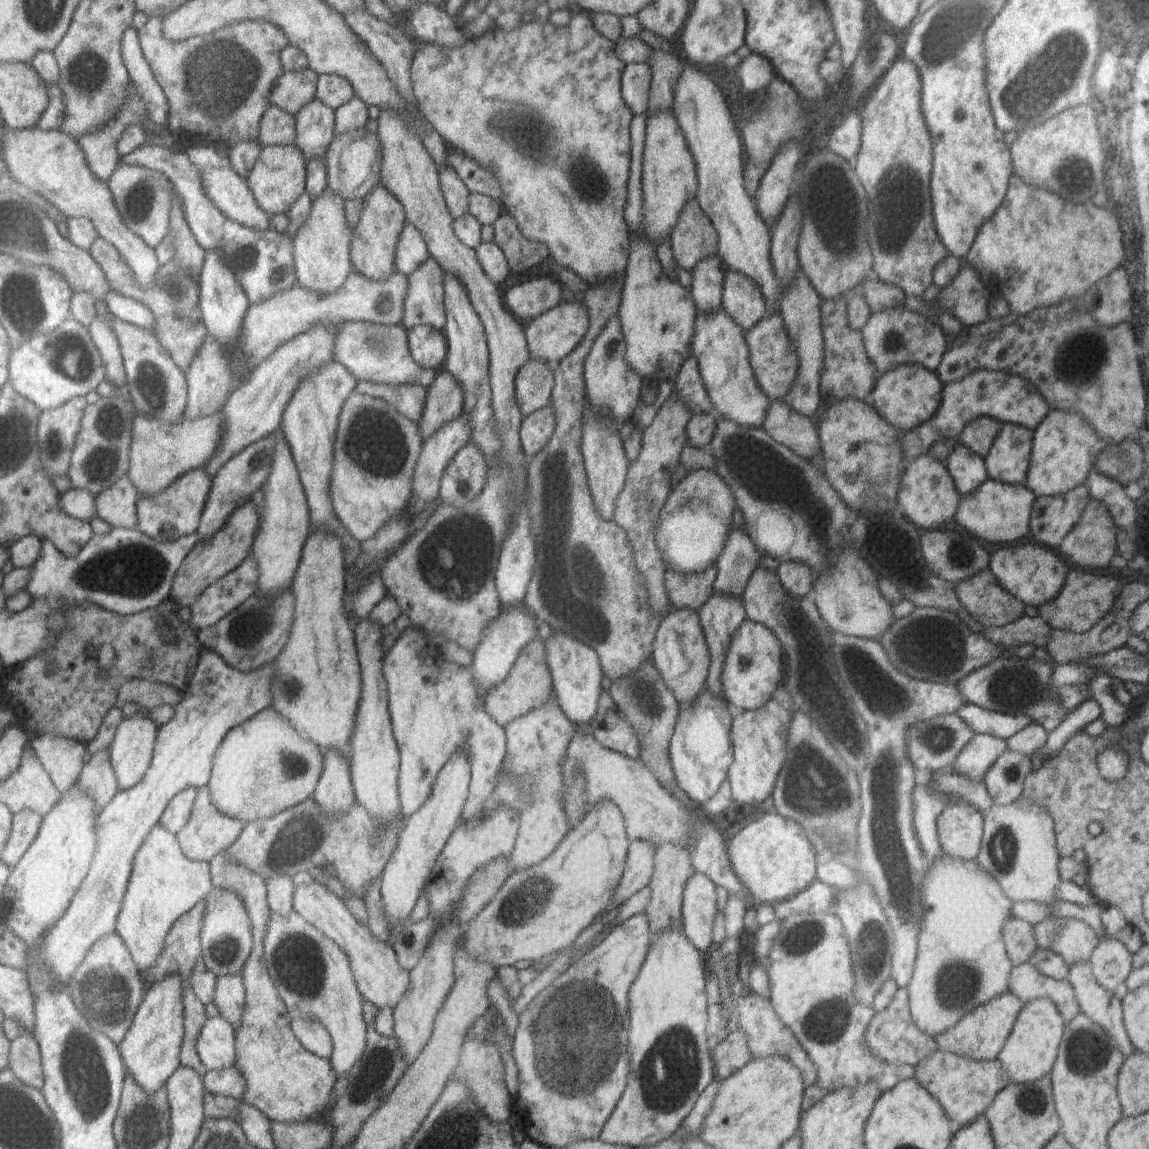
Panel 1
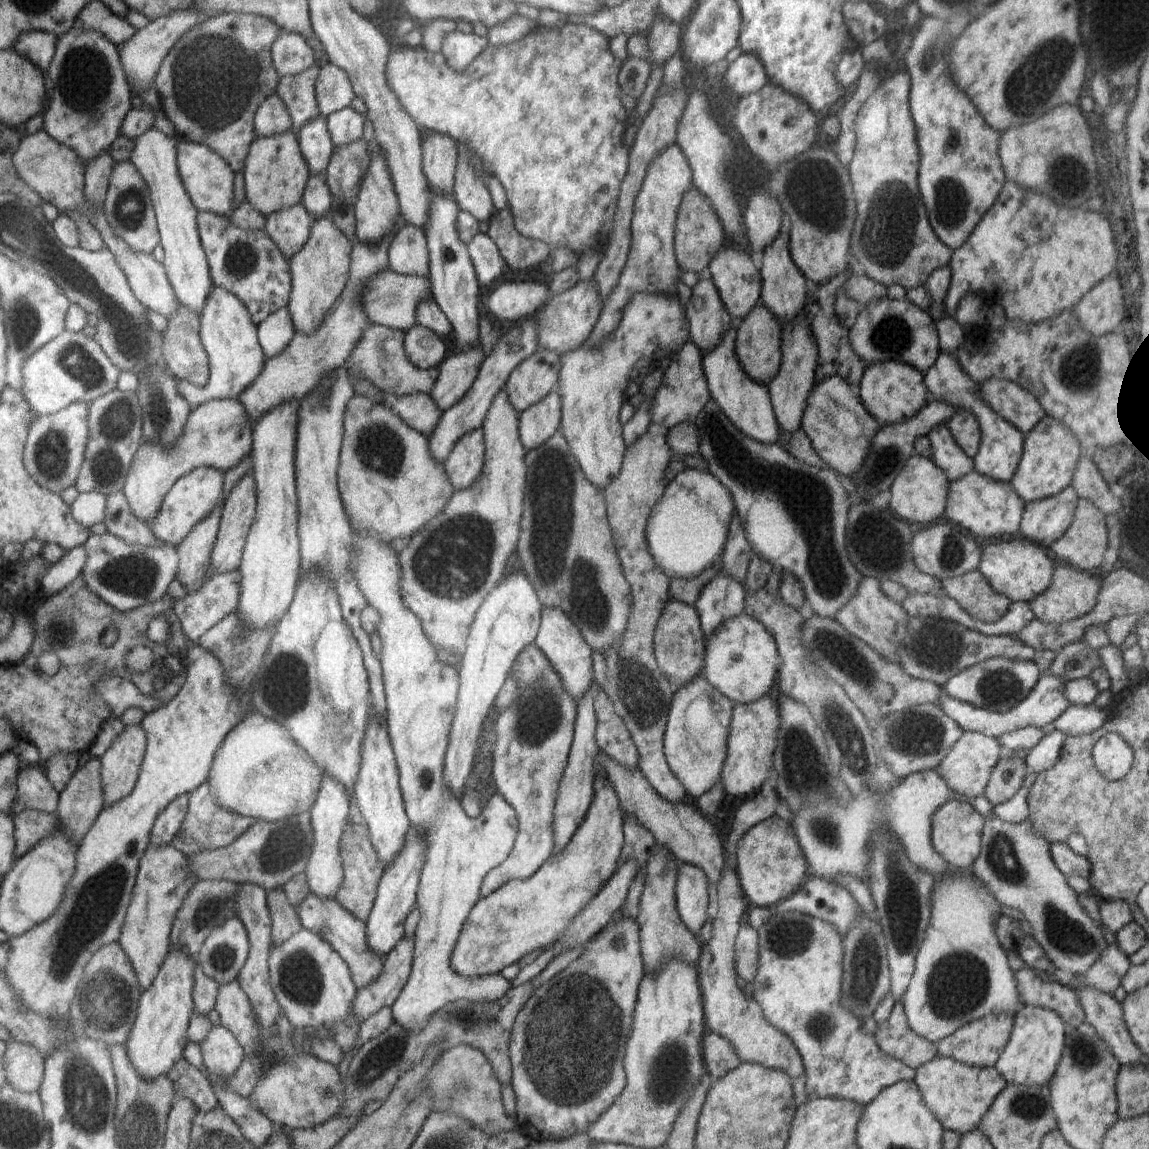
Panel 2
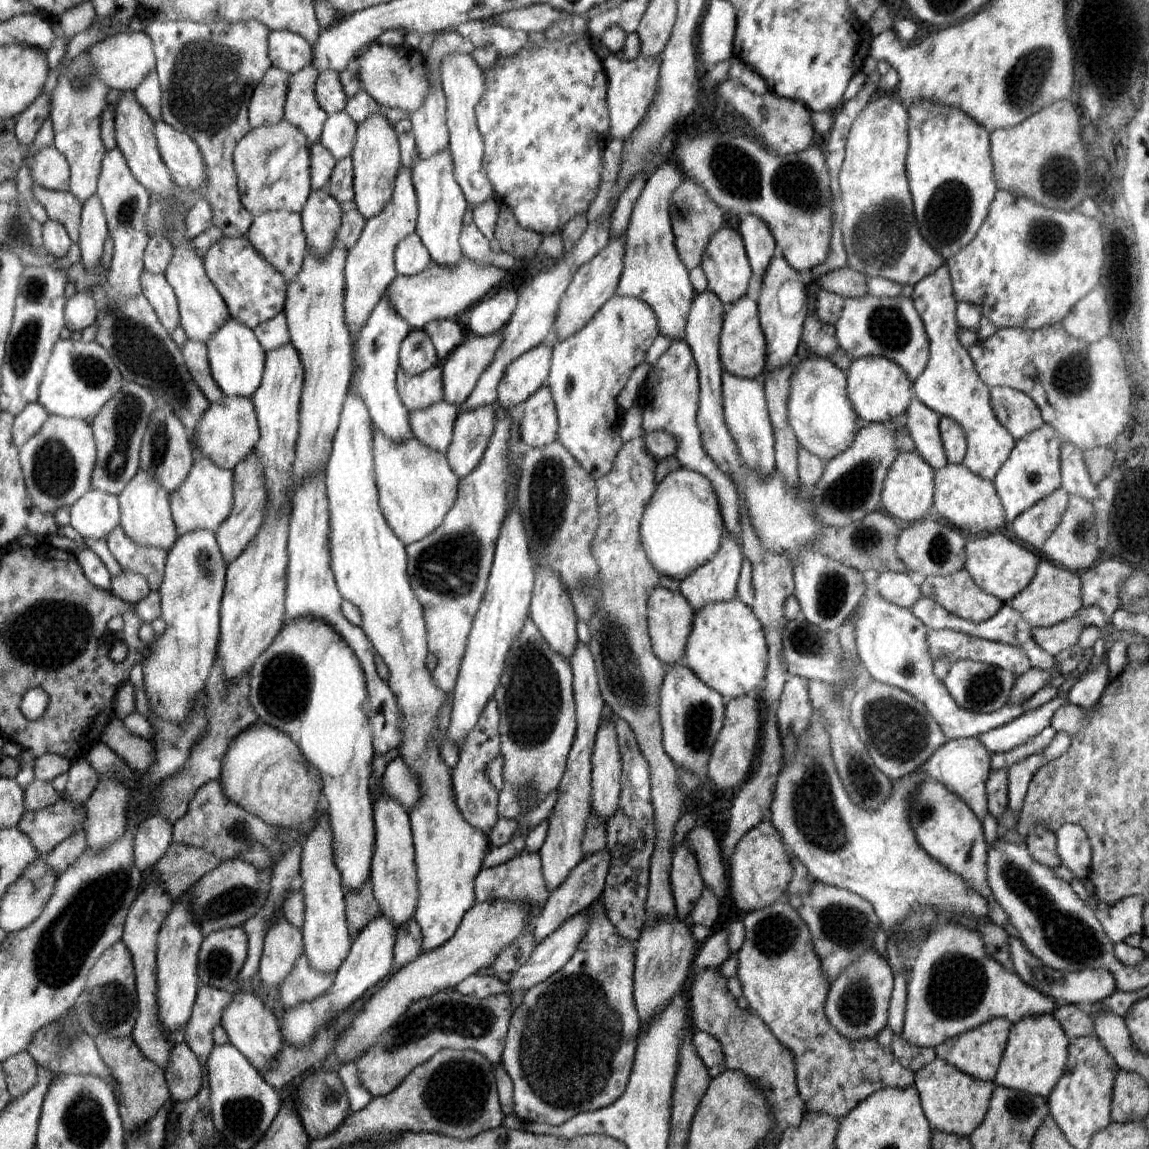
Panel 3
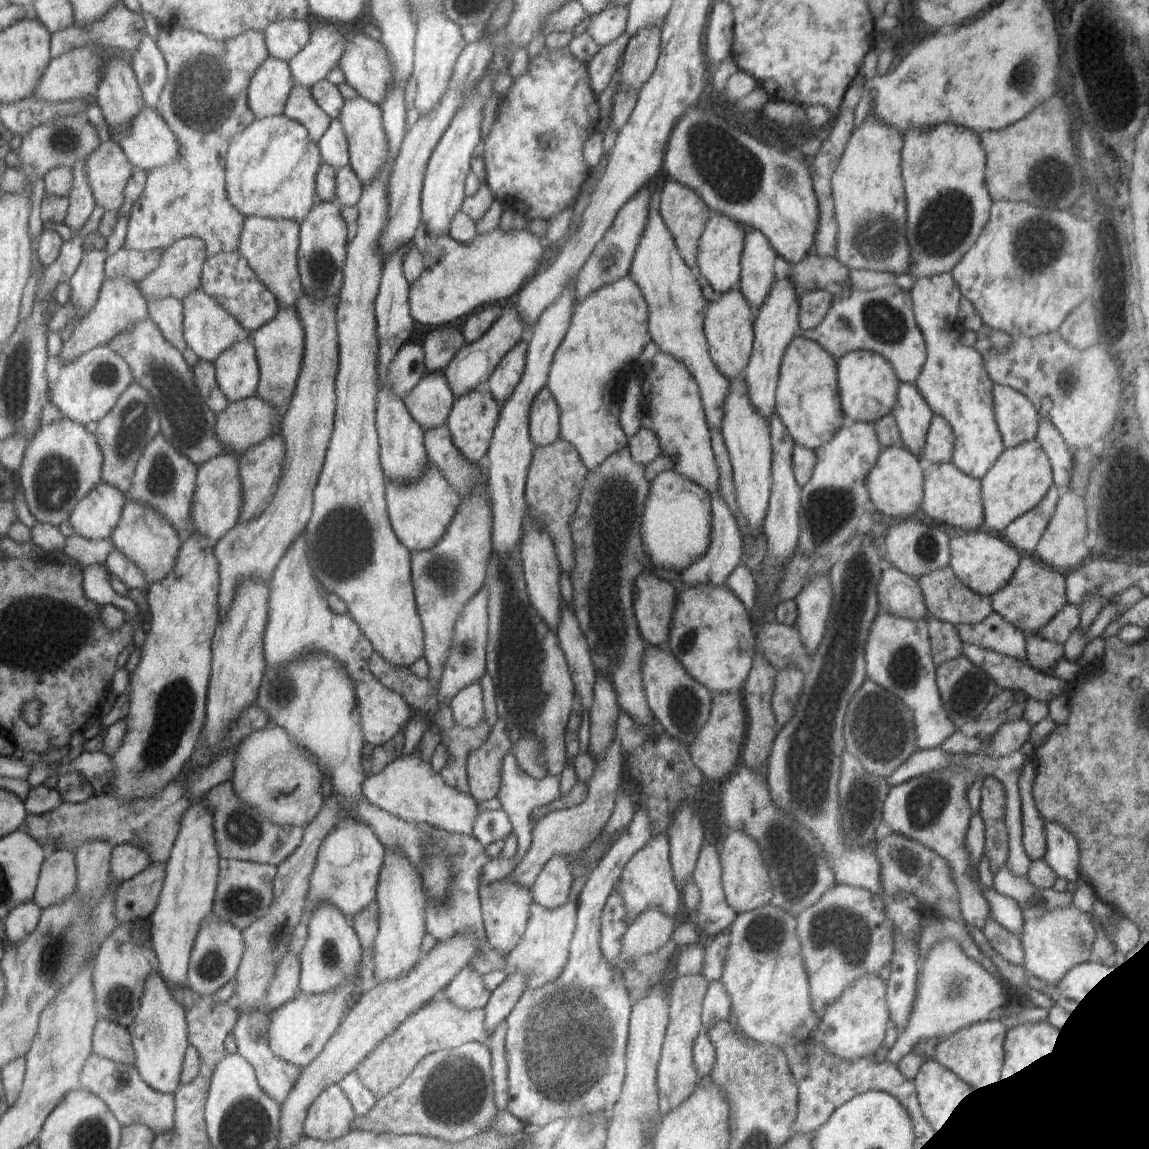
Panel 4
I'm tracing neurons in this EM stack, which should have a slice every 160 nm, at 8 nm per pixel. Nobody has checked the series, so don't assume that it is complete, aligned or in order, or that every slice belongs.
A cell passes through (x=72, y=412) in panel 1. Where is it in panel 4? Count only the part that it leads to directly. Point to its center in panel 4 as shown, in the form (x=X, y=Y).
(x=60, y=466)

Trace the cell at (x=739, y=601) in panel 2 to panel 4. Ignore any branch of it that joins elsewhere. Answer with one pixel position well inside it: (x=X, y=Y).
(x=726, y=553)

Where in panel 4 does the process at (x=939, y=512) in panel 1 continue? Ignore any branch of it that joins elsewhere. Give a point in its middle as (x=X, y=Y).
(x=896, y=485)

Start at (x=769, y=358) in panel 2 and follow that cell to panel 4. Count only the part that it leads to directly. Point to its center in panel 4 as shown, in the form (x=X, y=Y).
(x=729, y=333)

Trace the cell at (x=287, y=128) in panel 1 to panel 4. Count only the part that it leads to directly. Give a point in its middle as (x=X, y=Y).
(x=271, y=86)

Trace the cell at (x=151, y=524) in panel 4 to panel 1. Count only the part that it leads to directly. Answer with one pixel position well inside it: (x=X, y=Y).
(x=162, y=452)

